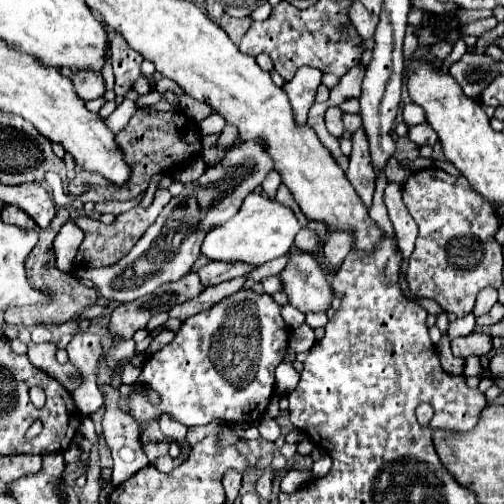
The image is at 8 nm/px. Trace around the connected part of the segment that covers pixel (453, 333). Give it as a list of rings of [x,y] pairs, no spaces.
[[[468,313],[468,315],[458,317],[456,321],[450,323],[448,335],[454,339],[458,335],[470,335],[474,329],[476,329],[476,317],[474,317],[474,313]]]

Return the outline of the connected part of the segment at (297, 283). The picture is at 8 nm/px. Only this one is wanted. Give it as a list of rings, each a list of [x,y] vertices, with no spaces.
[[[292,249],[286,267],[280,273],[288,303],[300,311],[326,311],[332,301],[330,283],[324,269],[312,253]]]

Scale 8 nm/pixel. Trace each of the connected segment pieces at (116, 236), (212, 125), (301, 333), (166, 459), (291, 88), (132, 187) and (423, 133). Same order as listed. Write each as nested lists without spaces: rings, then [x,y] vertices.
[[[158,189],[152,207],[148,207],[148,209],[142,209],[142,207],[130,209],[130,211],[118,215],[112,225],[104,225],[102,221],[92,219],[92,217],[78,217],[76,225],[86,235],[82,245],[80,245],[80,249],[78,249],[78,255],[92,255],[92,267],[114,265],[118,259],[122,259],[132,249],[132,245],[136,245],[136,241],[144,235],[144,231],[156,221],[156,217],[160,215],[160,211],[168,203],[168,199],[170,199],[170,191],[168,189]]]
[[[212,113],[210,117],[206,117],[204,121],[200,121],[198,123],[198,127],[200,127],[200,133],[202,135],[206,135],[206,133],[220,133],[222,129],[224,129],[224,117],[222,115],[218,115],[218,113]]]
[[[302,323],[298,329],[294,329],[292,333],[290,333],[290,339],[288,339],[288,347],[292,349],[292,351],[296,351],[296,353],[300,353],[300,351],[310,351],[310,347],[316,343],[316,337],[314,337],[314,331],[306,325],[306,323]]]
[[[182,453],[176,459],[172,459],[169,455],[165,455],[157,458],[152,464],[160,471],[169,473],[172,469],[175,469],[182,461],[186,460],[188,453]]]
[[[300,67],[294,75],[292,81],[286,83],[284,93],[288,95],[290,103],[292,103],[292,109],[294,109],[294,119],[296,119],[296,125],[304,125],[306,123],[306,115],[308,115],[308,109],[310,105],[314,103],[314,95],[316,95],[316,89],[320,85],[320,71],[314,69],[314,67]]]
[[[150,107],[138,109],[134,113],[134,117],[130,119],[128,127],[116,135],[116,145],[120,147],[126,163],[130,165],[132,173],[130,173],[130,181],[124,187],[114,187],[106,181],[108,193],[98,193],[98,201],[108,201],[110,193],[114,199],[124,199],[124,193],[128,193],[126,199],[136,197],[138,193],[148,189],[148,183],[154,175],[170,171],[174,167],[178,167],[180,163],[184,163],[186,159],[192,159],[196,155],[200,155],[202,151],[202,143],[200,143],[200,133],[196,129],[196,123],[192,119],[188,119],[186,113],[180,111],[156,111]]]
[[[420,123],[420,125],[410,127],[408,137],[410,137],[410,141],[414,141],[418,147],[422,147],[422,145],[434,145],[434,143],[438,141],[438,135],[432,131],[432,127],[430,127],[428,123]]]

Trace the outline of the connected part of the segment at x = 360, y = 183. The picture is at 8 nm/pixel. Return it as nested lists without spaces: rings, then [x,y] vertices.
[[[354,131],[352,135],[352,155],[350,155],[350,167],[348,167],[348,181],[352,183],[352,187],[356,189],[356,193],[360,195],[360,199],[364,201],[366,207],[372,205],[372,195],[374,195],[374,171],[372,171],[372,161],[370,161],[370,147],[368,147],[368,139],[362,131]]]

